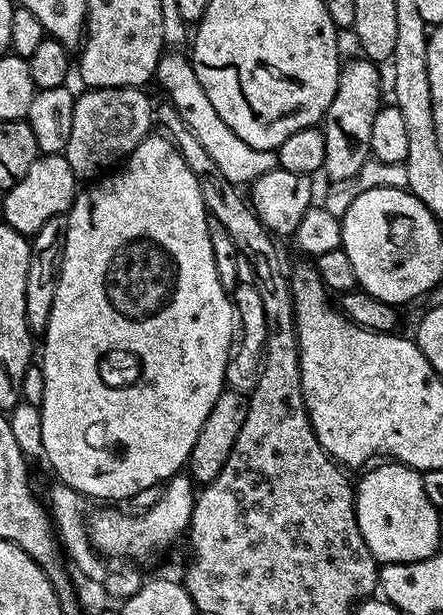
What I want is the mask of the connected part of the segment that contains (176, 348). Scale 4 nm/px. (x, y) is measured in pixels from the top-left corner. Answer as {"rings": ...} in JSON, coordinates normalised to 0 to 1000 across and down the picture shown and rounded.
{"rings":[[[361,220],[330,221],[314,237],[305,237],[278,270],[185,304],[167,322],[151,346],[151,387],[138,411],[138,441],[129,446],[124,485],[111,527],[97,541],[102,567],[88,572],[88,593],[97,608],[97,650],[88,665],[99,746],[120,759],[120,774],[131,782],[165,793],[185,808],[212,807],[228,813],[219,816],[289,815],[318,797],[388,780],[424,756],[440,712],[449,712],[449,699],[458,699],[458,686],[467,686],[476,660],[485,660],[494,641],[510,629],[508,597],[530,559],[530,502],[519,476],[503,472],[485,439],[485,413],[476,407],[472,385],[474,350],[463,343],[458,315],[449,315],[449,296],[440,296],[440,283],[431,283],[391,229],[379,220]]]}

